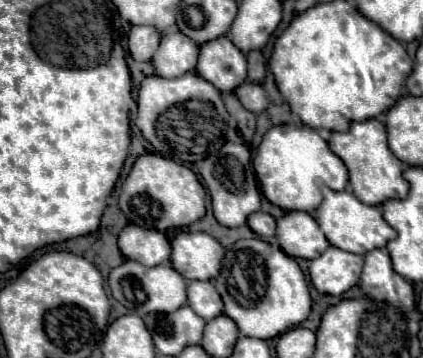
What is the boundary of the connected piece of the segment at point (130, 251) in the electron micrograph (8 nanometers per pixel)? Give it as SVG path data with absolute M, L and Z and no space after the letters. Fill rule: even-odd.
M125 226L119 234L119 250L127 260L141 262L143 266L159 266L169 262L169 240L157 230L141 230L139 226Z

